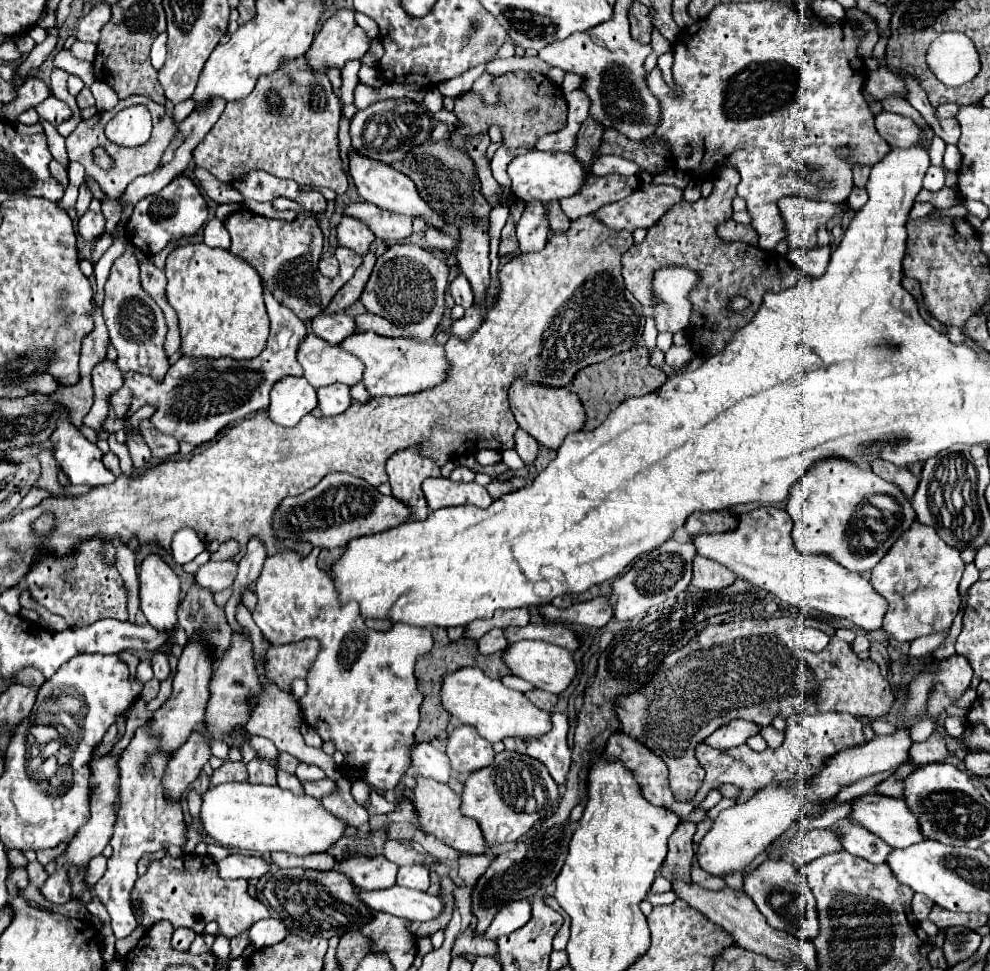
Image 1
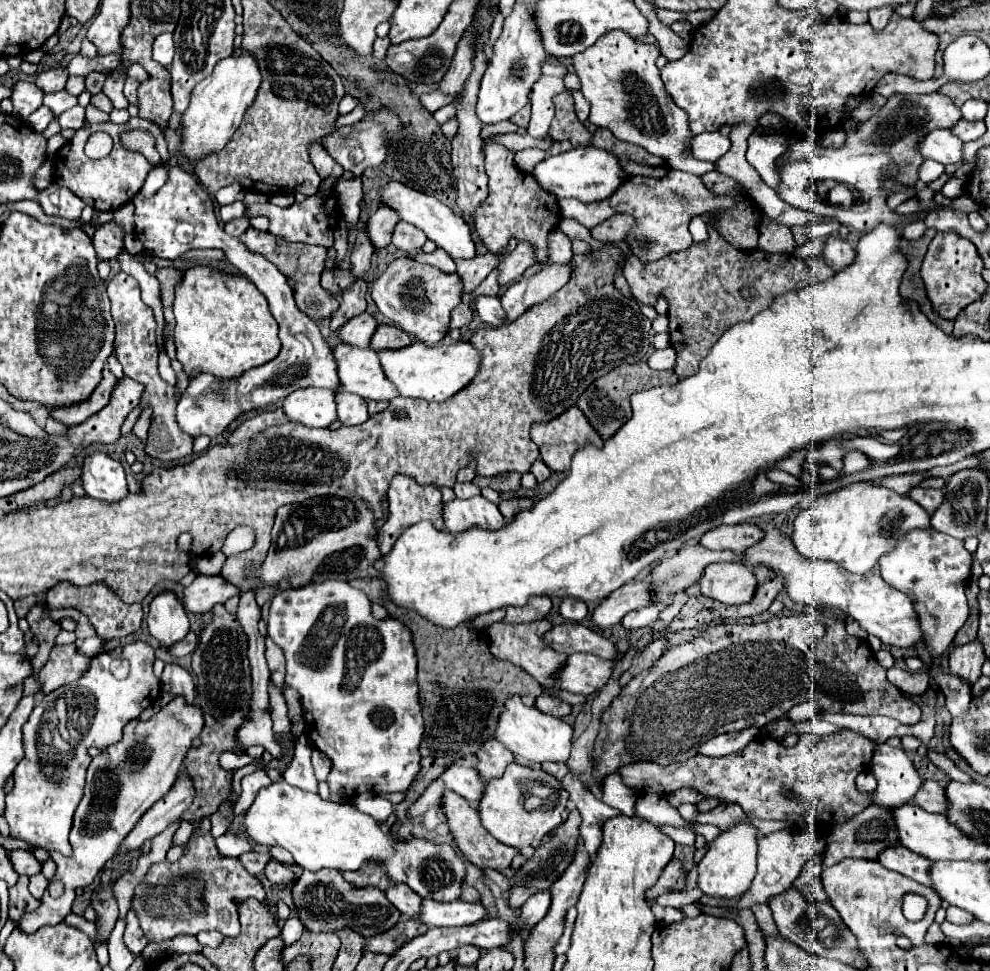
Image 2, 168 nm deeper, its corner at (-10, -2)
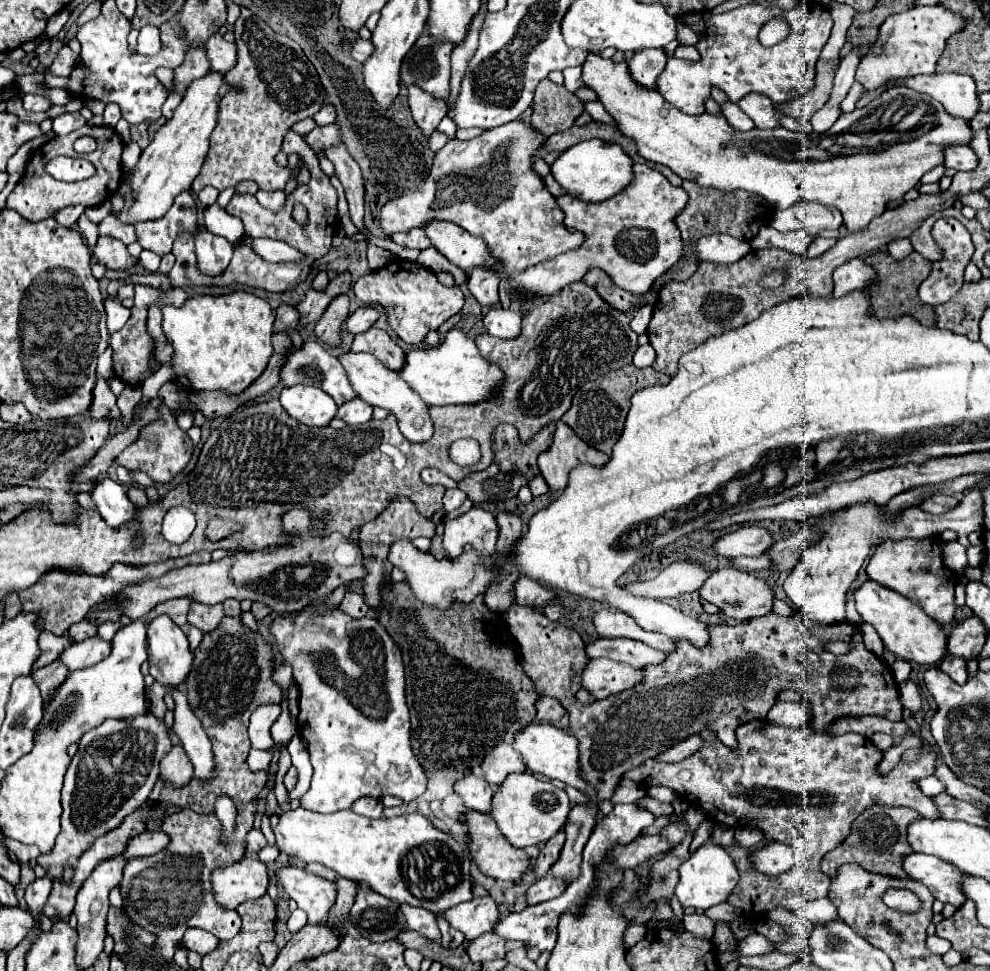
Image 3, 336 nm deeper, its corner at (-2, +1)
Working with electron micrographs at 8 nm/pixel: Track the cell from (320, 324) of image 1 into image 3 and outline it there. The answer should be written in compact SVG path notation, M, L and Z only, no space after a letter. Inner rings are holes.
M363 306L363 308L355 310L355 312L347 318L347 322L345 322L347 332L351 332L351 336L357 336L359 332L367 332L367 330L375 324L377 318L379 318L379 312L377 312L377 310L369 308L369 306Z

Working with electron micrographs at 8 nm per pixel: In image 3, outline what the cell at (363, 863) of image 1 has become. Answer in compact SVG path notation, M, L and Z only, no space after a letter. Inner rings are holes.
M401 904L401 912L405 914L409 930L415 930L429 940L437 940L441 936L439 928L437 928L437 916L433 912L411 906L411 904Z

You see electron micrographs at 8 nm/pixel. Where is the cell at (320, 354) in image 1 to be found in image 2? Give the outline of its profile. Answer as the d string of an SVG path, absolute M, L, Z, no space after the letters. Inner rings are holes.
M341 343L333 349L333 355L339 367L339 391L357 393L363 399L373 401L391 401L399 395L395 385L385 379L375 351Z

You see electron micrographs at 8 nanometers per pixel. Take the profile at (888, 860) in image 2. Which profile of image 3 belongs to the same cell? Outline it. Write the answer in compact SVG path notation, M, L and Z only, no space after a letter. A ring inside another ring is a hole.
M911 852L909 856L905 856L901 868L909 878L923 882L931 890L931 894L945 904L949 902L959 908L967 900L959 888L961 872L937 856Z

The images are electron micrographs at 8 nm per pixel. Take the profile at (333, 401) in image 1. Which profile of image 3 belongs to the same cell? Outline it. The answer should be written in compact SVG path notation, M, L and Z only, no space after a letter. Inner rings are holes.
M357 398L357 400L349 400L349 402L341 404L337 410L337 418L341 418L343 422L347 422L351 426L357 426L357 424L363 424L365 420L371 420L371 412L373 412L373 408Z

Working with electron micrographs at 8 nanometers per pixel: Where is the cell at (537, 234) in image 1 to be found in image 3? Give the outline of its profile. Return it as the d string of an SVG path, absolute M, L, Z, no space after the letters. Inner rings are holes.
M473 268L467 286L481 306L493 306L499 302L499 282L501 272L489 268Z

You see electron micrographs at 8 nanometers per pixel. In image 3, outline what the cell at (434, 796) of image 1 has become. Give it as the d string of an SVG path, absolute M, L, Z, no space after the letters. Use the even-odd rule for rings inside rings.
M467 810L463 814L463 818L465 818L465 824L469 828L469 852L471 852L473 862L477 864L477 868L485 876L491 876L491 878L497 878L497 880L501 878L501 880L507 880L507 882L517 882L523 876L523 872L529 868L529 856L525 854L525 850L513 848L501 836L497 824L493 824L493 818L489 814Z

